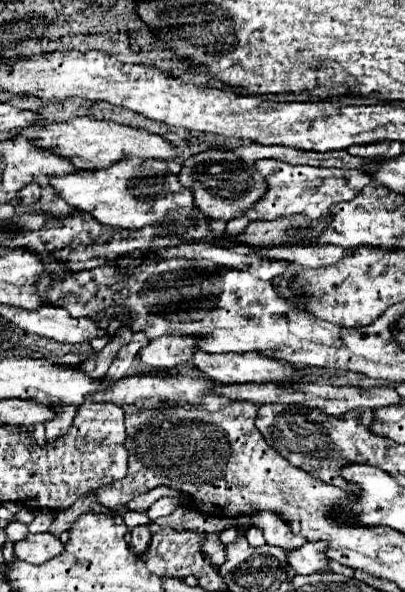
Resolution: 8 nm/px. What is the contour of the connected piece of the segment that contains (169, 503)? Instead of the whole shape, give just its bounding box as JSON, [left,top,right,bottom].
[146,497,178,521]

